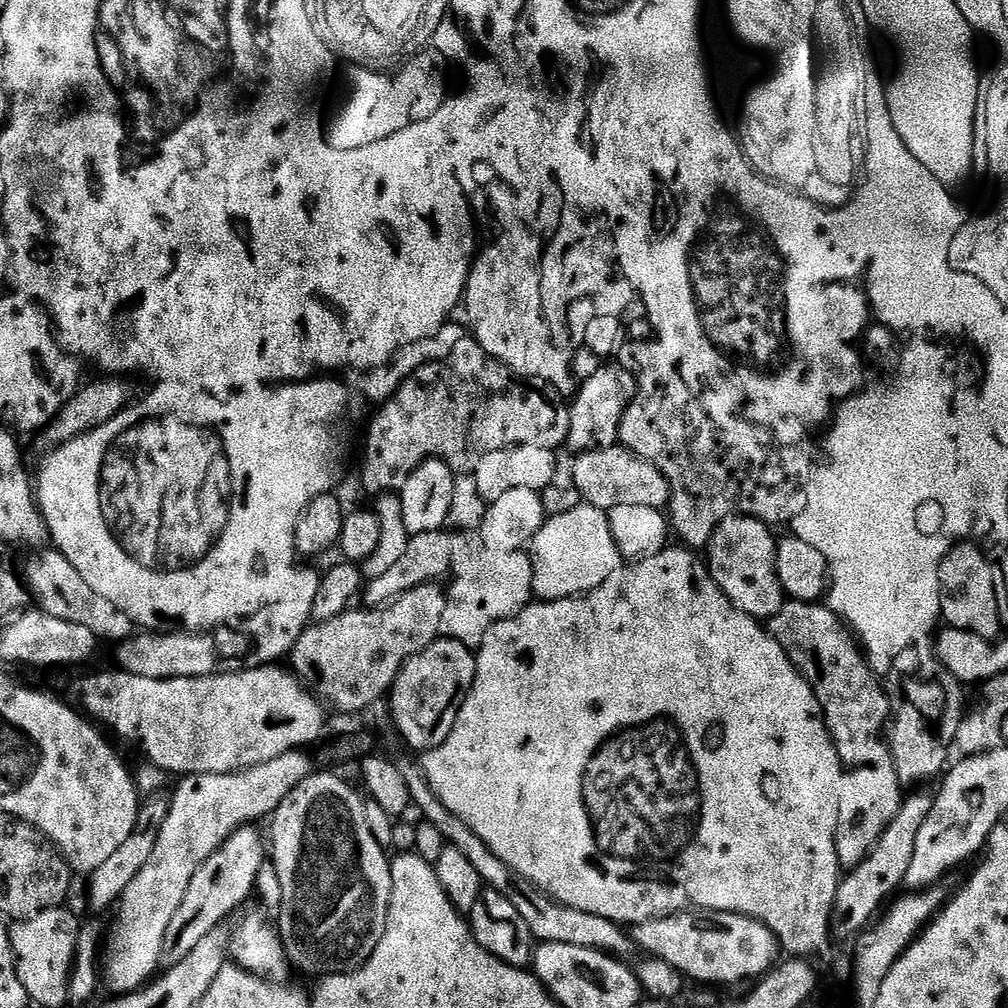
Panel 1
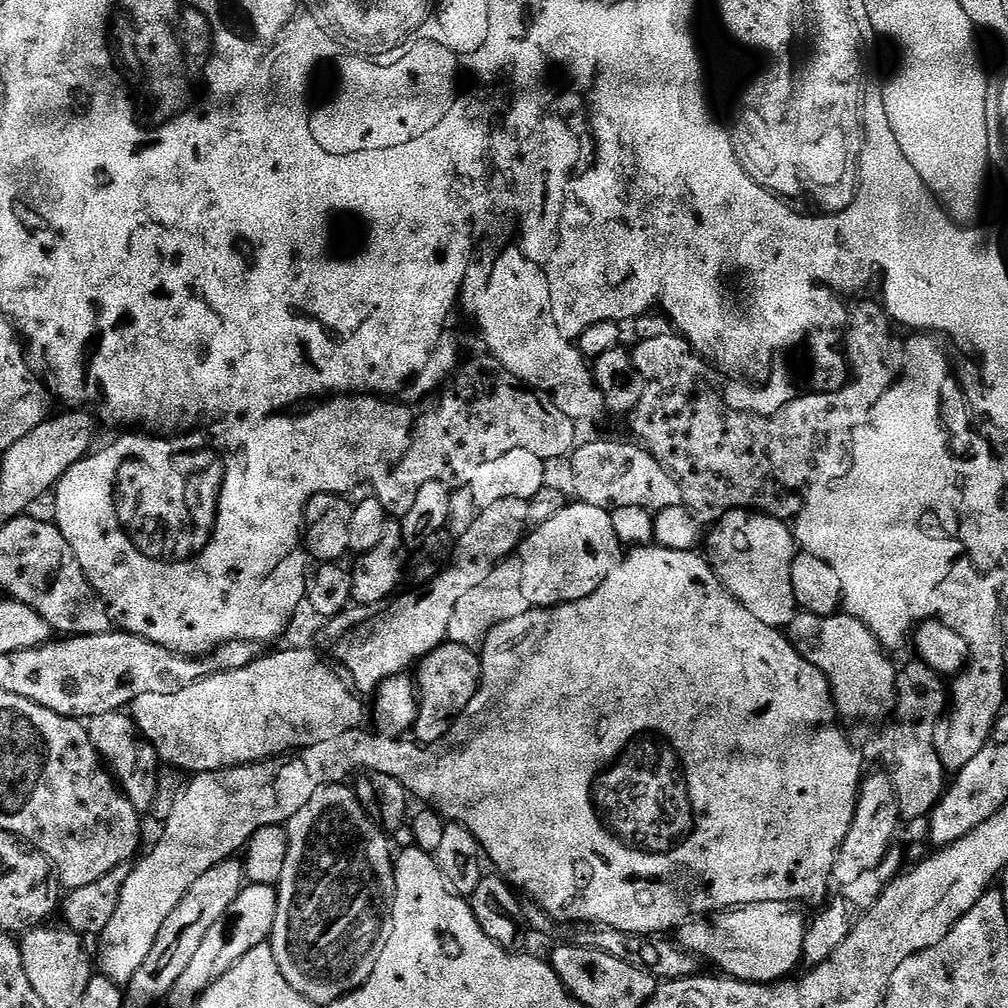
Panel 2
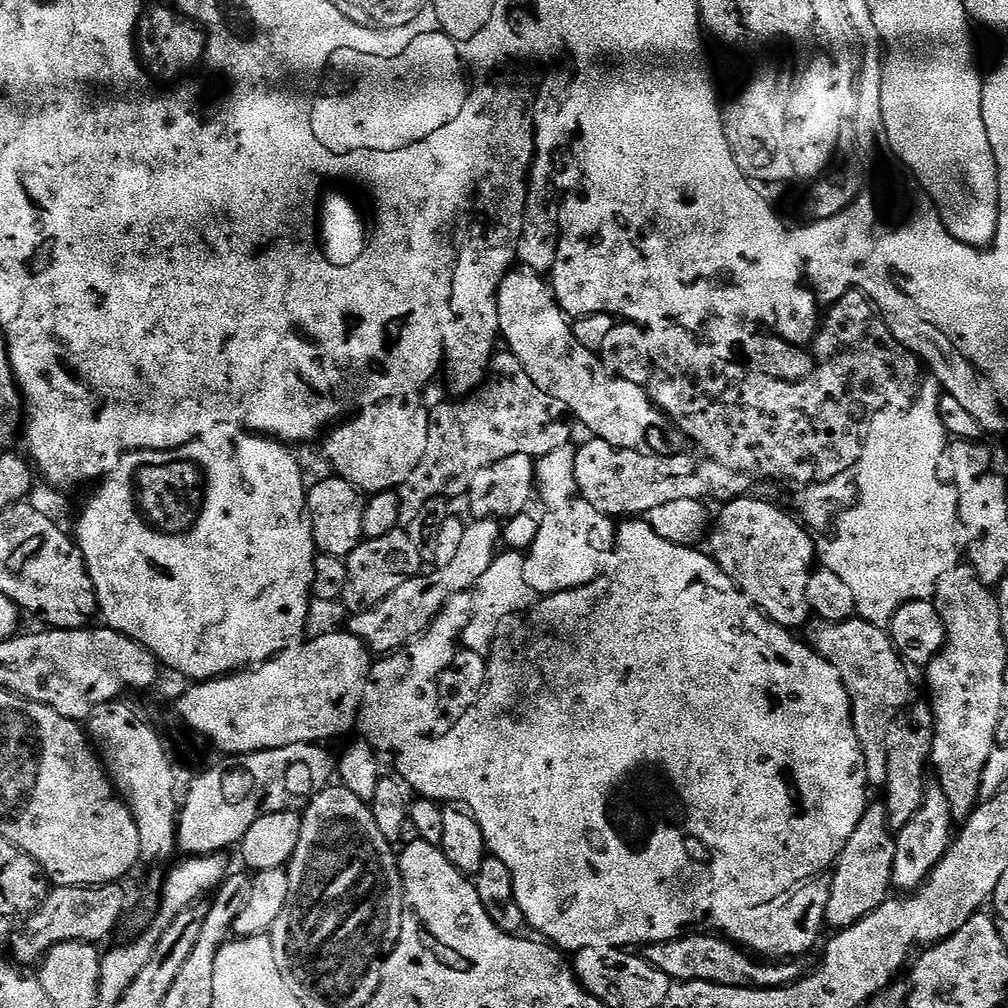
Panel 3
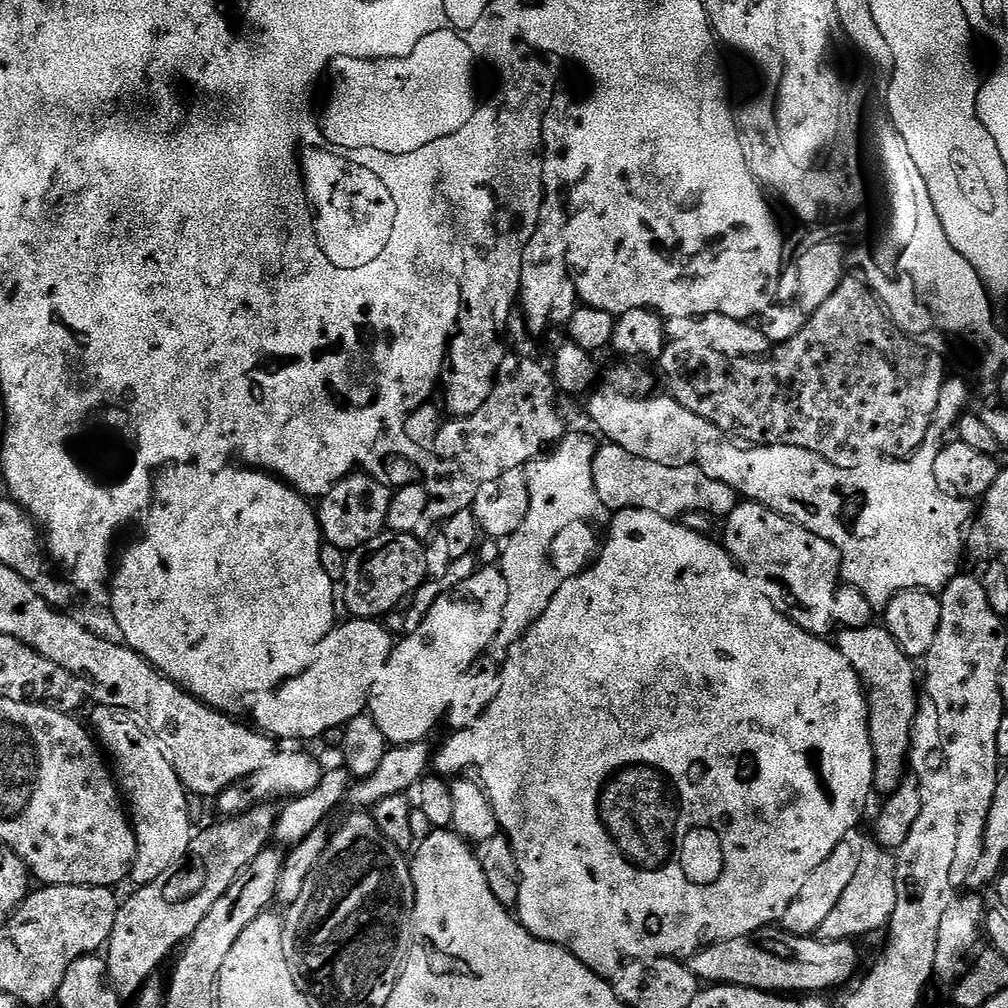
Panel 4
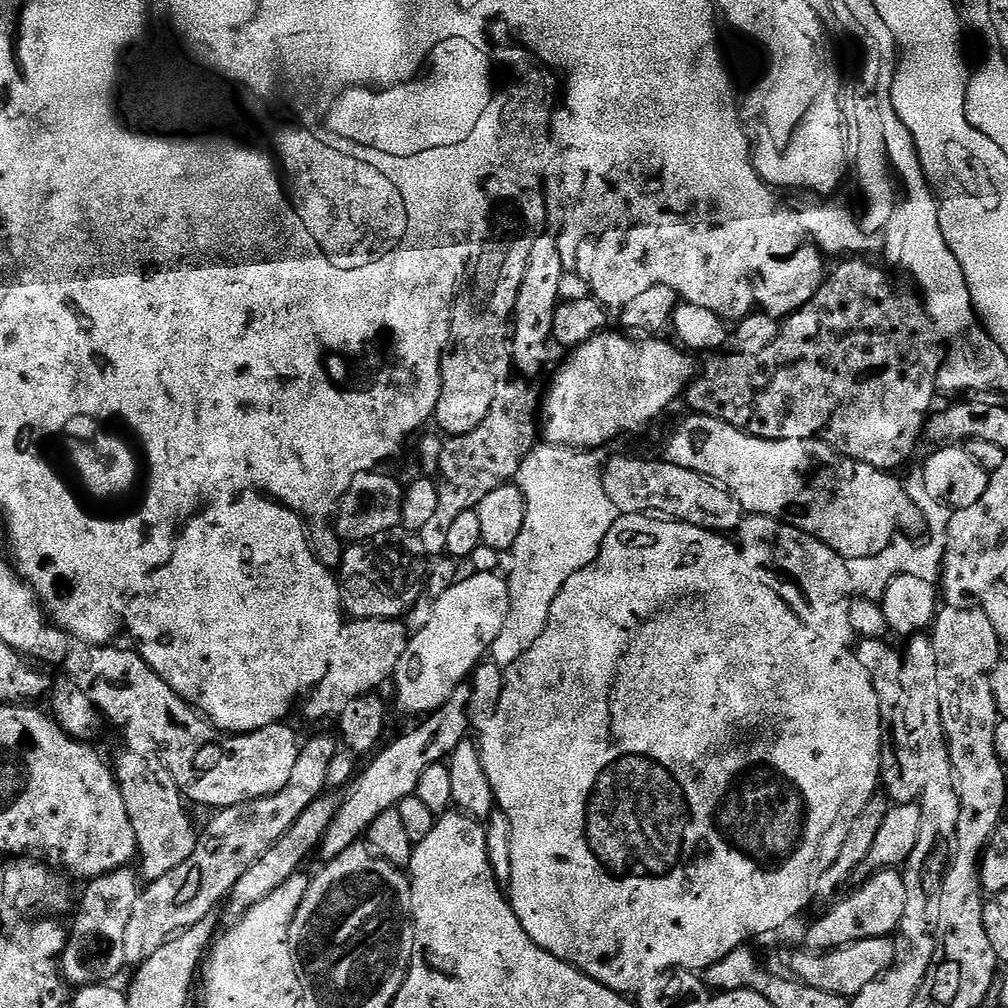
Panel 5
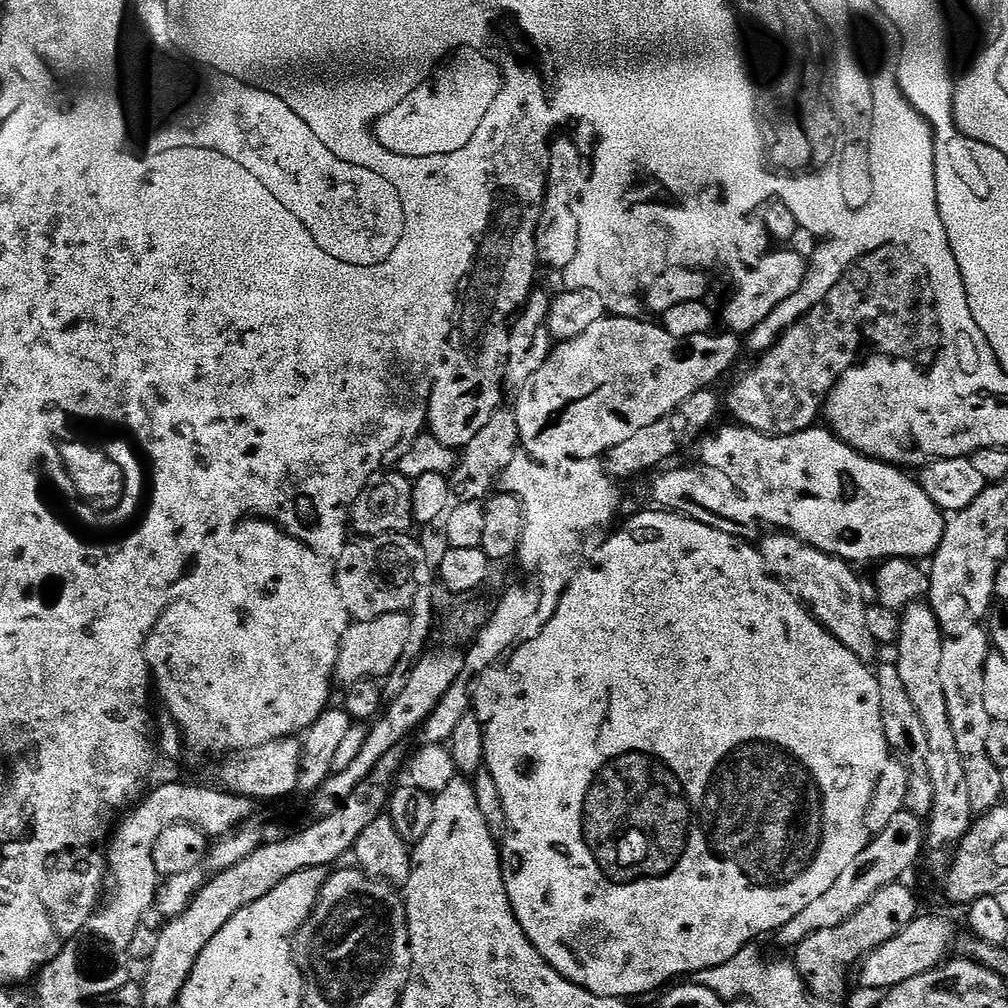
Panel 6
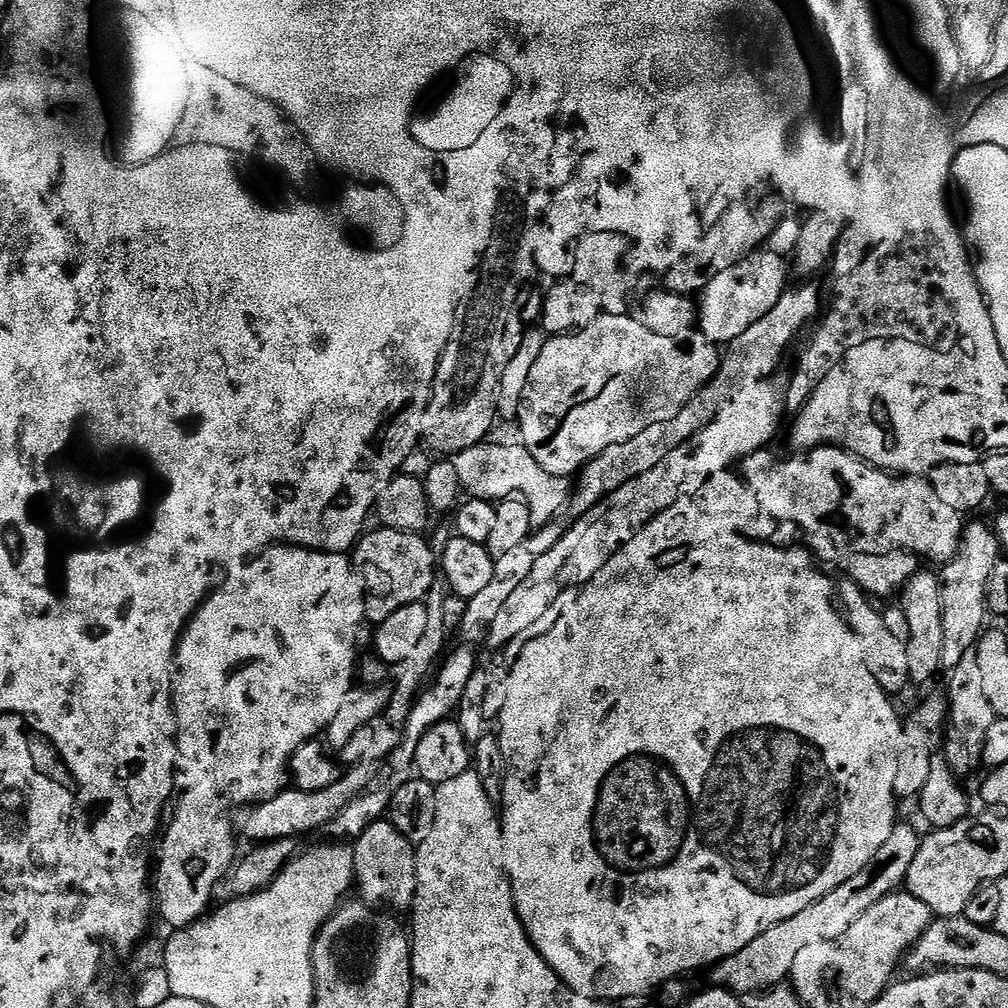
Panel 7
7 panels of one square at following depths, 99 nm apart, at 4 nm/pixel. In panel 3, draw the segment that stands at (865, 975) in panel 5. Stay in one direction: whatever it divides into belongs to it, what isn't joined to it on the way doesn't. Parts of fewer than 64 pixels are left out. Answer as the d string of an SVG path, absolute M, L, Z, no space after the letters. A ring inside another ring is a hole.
M685 934L677 940L666 942L654 942L645 944L642 948L644 959L649 960L662 974L669 976L674 982L710 982L718 986L730 986L731 988L782 988L786 984L795 984L801 976L805 975L801 961L796 958L784 958L779 962L769 962L743 948L731 939L723 940L720 936L692 936L696 934Z

